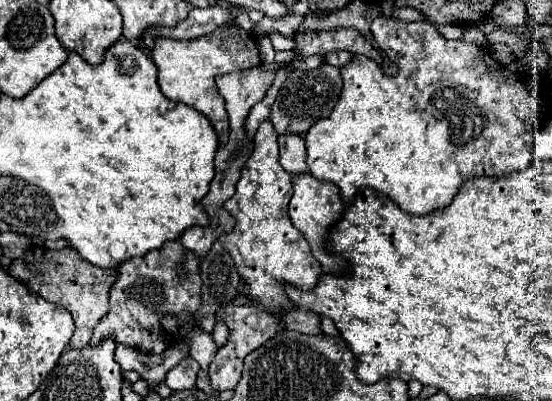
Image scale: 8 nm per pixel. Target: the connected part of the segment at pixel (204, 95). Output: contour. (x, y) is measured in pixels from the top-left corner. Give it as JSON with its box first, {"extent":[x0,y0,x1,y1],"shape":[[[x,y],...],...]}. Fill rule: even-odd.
{"extent":[151,25,261,145],"shape":[[[221,25],[211,35],[175,41],[165,37],[155,37],[155,47],[151,57],[159,71],[159,87],[161,93],[177,103],[185,103],[201,111],[215,127],[219,143],[223,145],[229,139],[229,117],[225,111],[225,99],[219,95],[215,77],[229,73],[229,71],[243,71],[253,69],[261,63],[257,41],[251,33],[243,31],[239,25]],[[259,61],[259,63],[257,63]]]}

